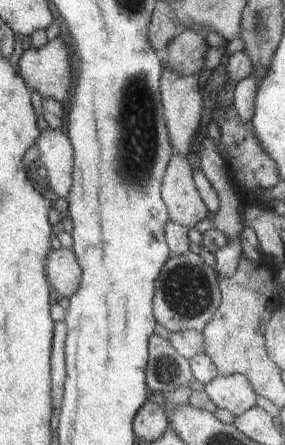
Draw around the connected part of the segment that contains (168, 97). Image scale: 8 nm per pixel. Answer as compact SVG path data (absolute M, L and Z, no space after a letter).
M163 61L163 70L160 77L160 90L164 120L170 138L170 144L174 151L181 156L186 157L190 152L190 146L194 142L194 136L200 126L200 115L203 109L201 88L198 84L198 76L178 75L178 72L172 72L166 62Z

